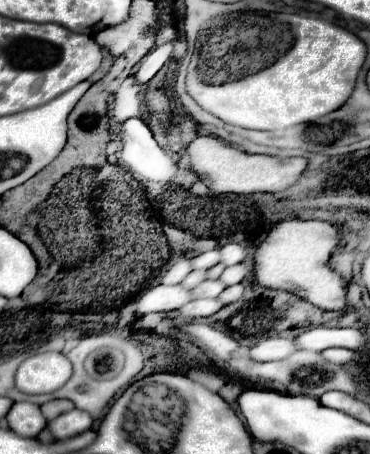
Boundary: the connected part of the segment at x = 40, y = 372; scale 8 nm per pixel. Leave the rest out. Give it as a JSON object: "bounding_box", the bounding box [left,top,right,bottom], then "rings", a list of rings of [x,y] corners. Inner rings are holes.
{"bounding_box":[16,352,72,394],"rings":[[[44,352],[26,358],[16,372],[16,388],[24,394],[50,394],[72,376],[72,362],[62,352]]]}

